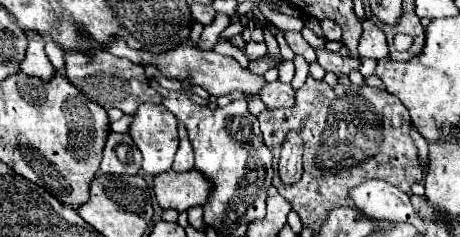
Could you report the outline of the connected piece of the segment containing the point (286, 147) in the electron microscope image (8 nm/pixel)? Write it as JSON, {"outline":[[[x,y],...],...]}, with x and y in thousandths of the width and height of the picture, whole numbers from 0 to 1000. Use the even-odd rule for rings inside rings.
{"outline":[[[628,565],[624,599],[615,608],[611,667],[607,667],[607,751],[620,776],[641,776],[654,751],[659,734],[654,650],[659,650],[654,582],[646,565]]]}

